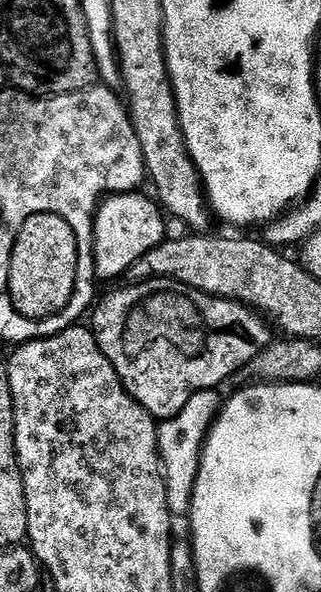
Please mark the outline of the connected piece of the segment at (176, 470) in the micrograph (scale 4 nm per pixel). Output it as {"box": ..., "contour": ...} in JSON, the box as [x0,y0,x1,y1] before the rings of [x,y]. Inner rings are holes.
{"box":[157,391,223,517],"contour":[[[216,391],[200,392],[183,406],[177,416],[160,421],[157,430],[157,445],[161,451],[161,466],[167,490],[169,511],[174,517],[184,517],[193,503],[193,487],[197,481],[197,467],[201,464],[201,450],[209,429],[213,427],[223,407],[222,397],[217,397]]]}

